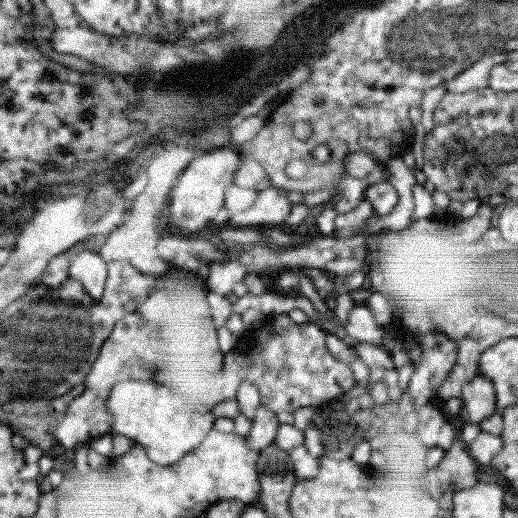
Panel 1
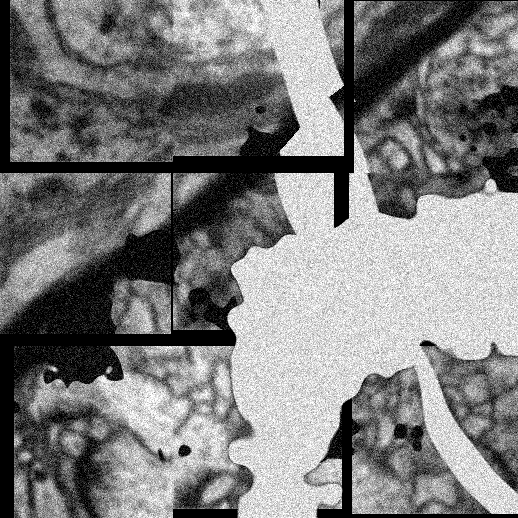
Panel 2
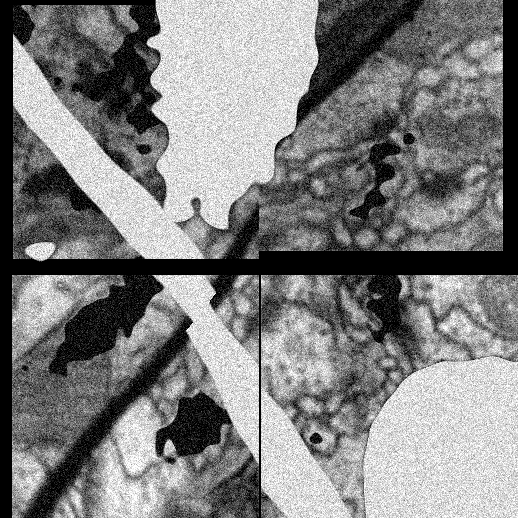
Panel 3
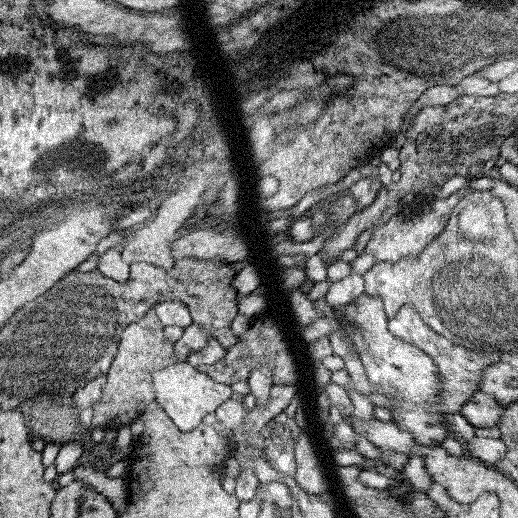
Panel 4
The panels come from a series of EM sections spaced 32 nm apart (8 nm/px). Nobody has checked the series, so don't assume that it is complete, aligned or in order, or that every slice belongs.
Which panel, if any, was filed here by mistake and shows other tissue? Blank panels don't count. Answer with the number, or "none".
none

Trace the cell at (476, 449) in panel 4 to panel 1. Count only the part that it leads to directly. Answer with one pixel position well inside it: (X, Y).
(484, 449)

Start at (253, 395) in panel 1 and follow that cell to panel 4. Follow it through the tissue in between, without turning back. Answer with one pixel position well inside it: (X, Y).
(259, 381)

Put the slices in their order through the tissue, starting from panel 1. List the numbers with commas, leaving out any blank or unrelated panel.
1, 2, 3, 4

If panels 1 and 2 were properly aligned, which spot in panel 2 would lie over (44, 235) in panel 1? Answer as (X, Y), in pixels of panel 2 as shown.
(37, 267)

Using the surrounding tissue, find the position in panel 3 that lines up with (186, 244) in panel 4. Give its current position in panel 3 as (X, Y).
(219, 247)

